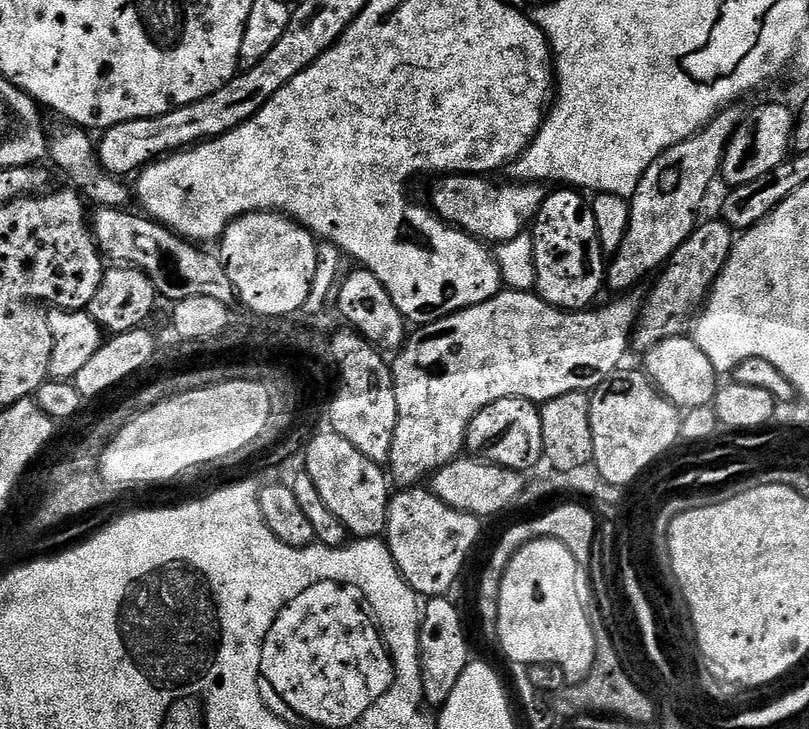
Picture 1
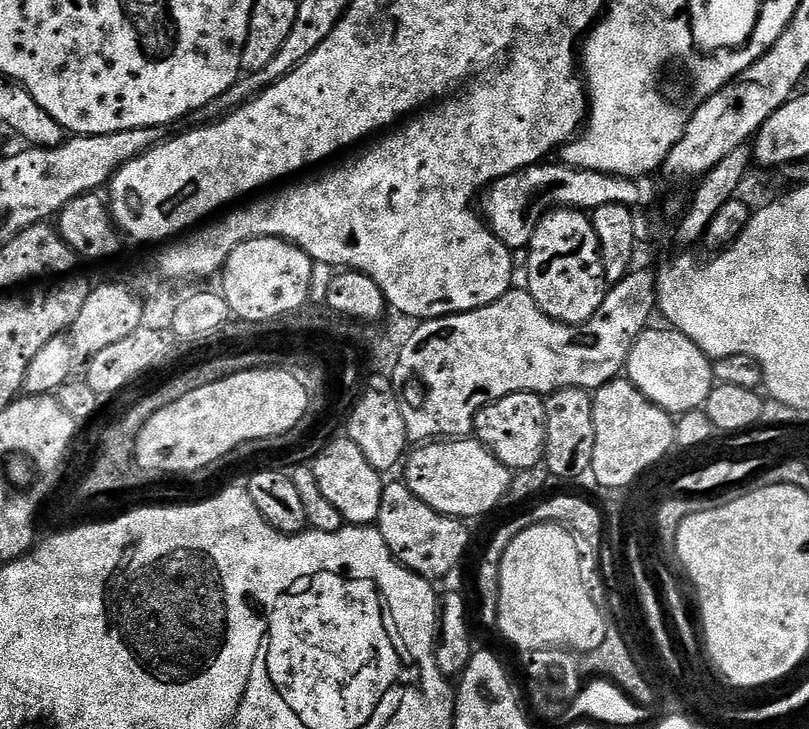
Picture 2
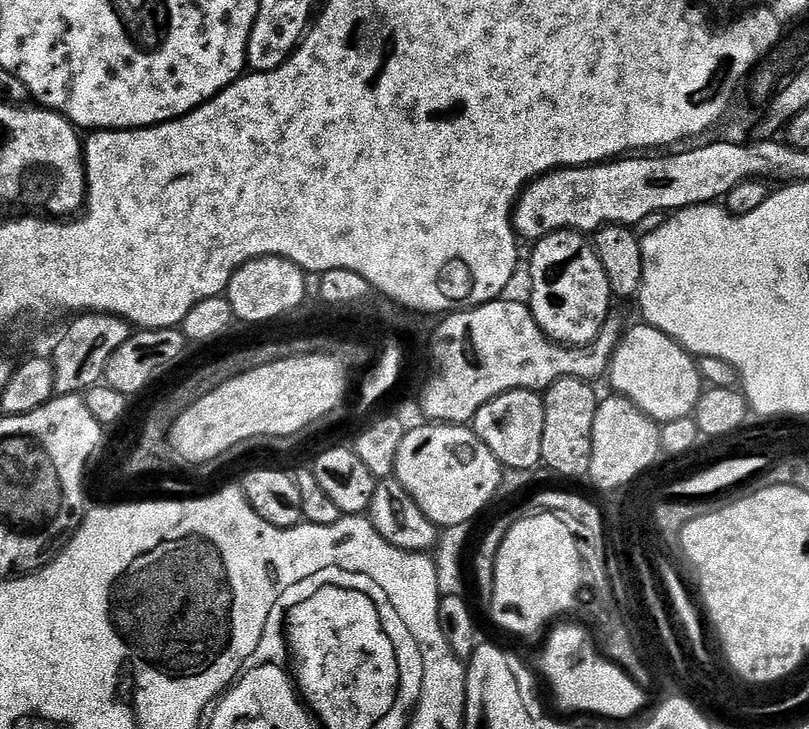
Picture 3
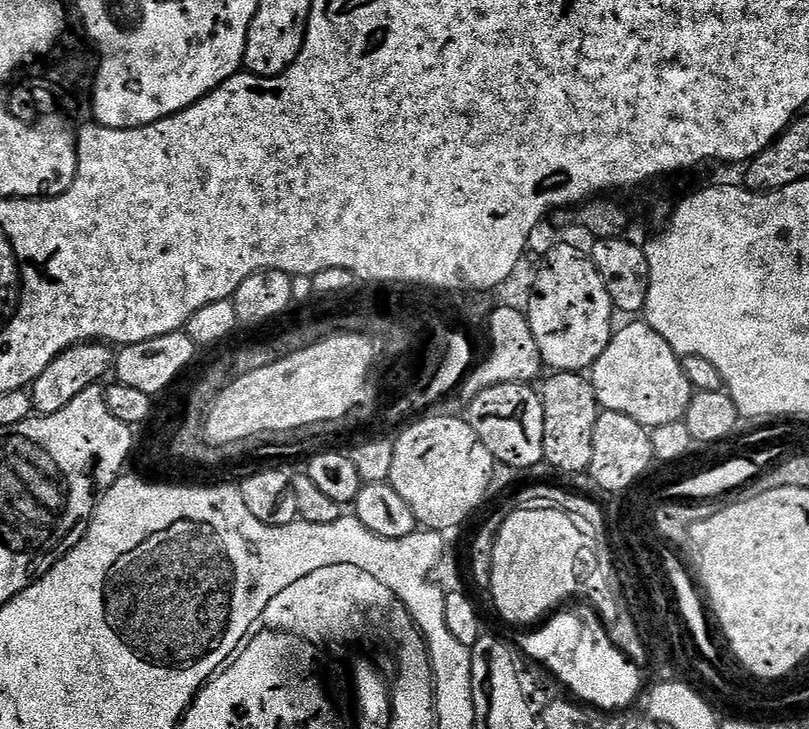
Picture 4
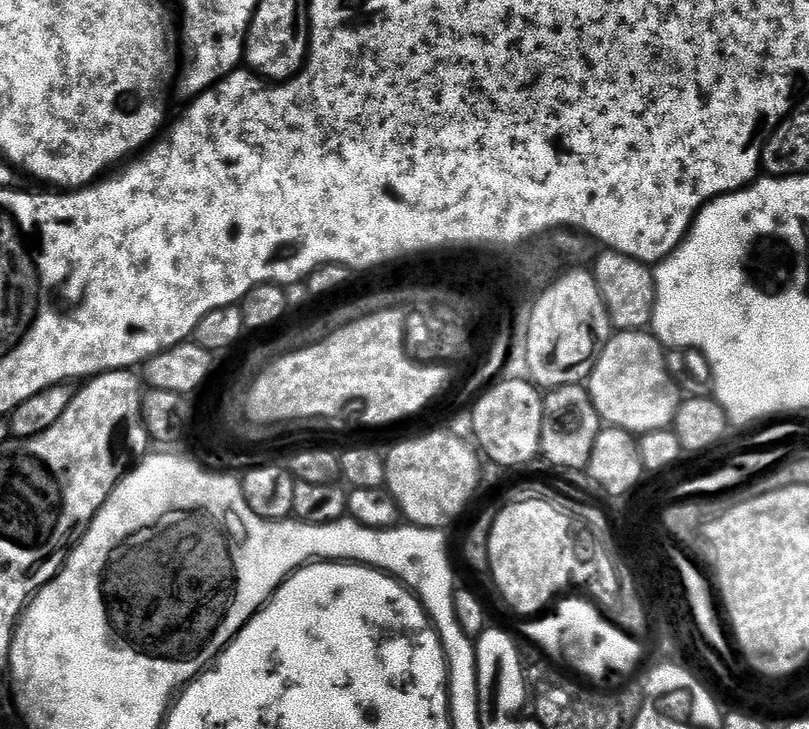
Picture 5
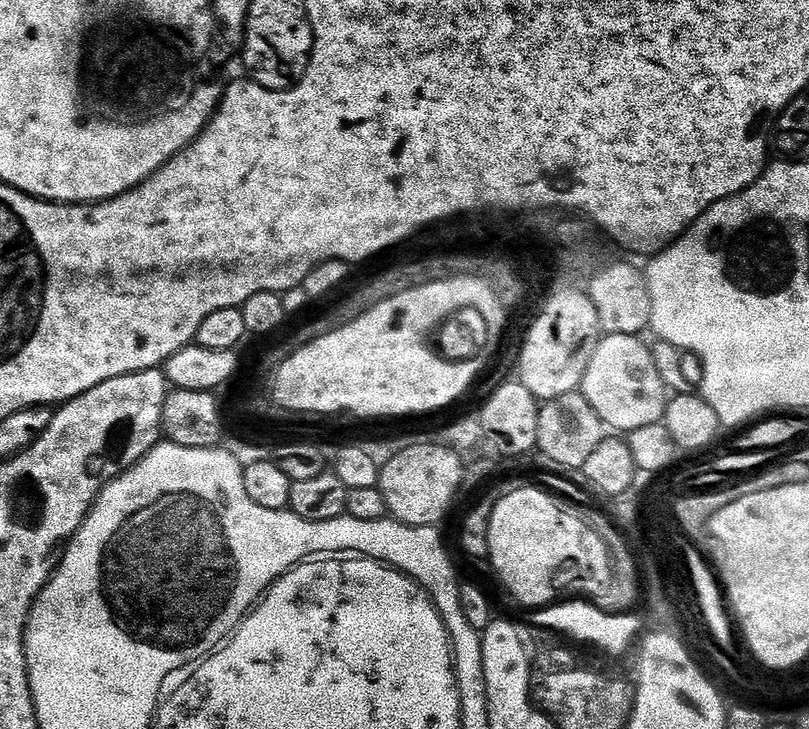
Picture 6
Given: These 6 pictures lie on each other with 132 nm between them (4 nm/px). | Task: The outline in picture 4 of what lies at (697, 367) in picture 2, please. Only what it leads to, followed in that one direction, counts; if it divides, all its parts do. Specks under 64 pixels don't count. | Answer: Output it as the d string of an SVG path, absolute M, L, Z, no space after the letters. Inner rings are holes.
M647 322L617 327L612 340L590 369L590 379L601 409L634 418L651 430L675 420L684 420L694 395L681 357L676 355Z

